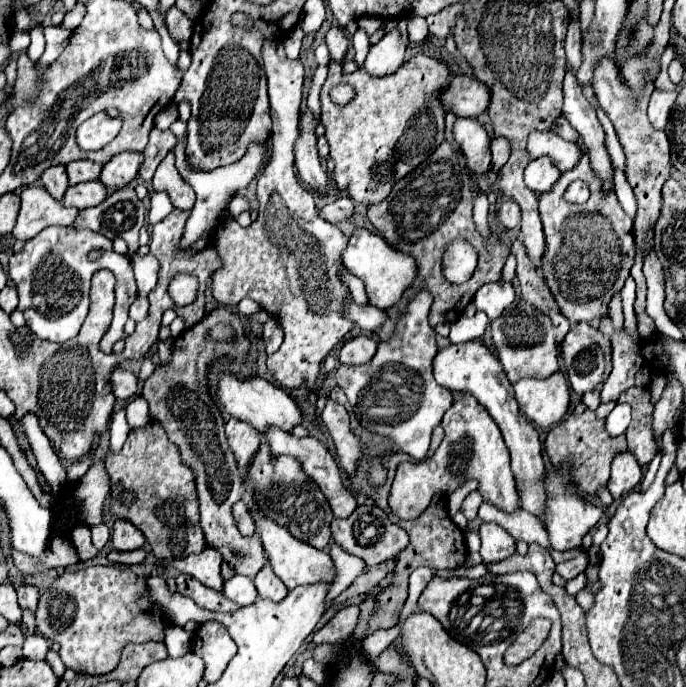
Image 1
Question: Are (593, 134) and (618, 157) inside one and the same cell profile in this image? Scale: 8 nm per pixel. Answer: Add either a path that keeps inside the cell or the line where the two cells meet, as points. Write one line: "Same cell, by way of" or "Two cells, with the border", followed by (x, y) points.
Two cells, with the border (596, 106), (597, 117), (599, 118), (601, 124), (603, 125), (603, 128), (605, 129), (607, 150), (609, 151), (614, 168)

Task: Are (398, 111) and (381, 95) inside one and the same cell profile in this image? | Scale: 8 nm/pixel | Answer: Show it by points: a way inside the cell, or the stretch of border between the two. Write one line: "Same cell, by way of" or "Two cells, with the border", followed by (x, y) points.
Same cell, by way of (388, 105)

